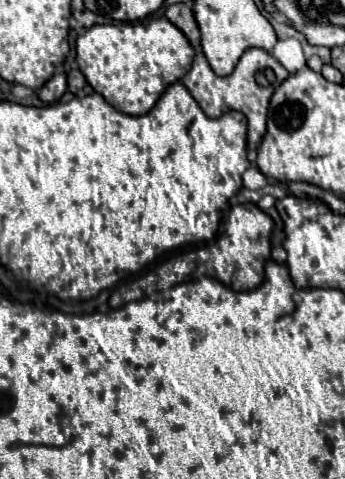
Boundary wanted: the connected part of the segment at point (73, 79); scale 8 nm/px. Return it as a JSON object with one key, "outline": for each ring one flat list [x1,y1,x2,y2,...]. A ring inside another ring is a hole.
{"outline":[[70,70,70,72,68,72,68,90,70,90,72,94,78,94,84,86,86,86,86,80,84,80,82,72,80,72,80,70]]}

